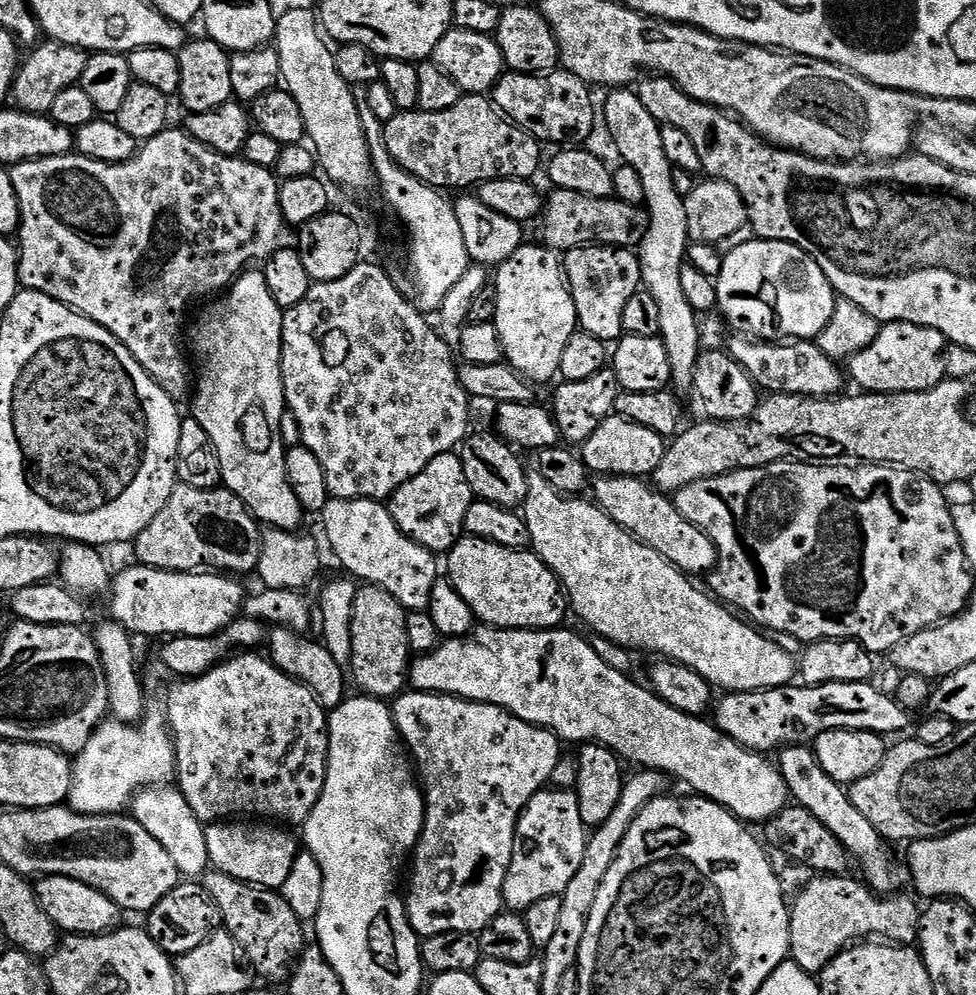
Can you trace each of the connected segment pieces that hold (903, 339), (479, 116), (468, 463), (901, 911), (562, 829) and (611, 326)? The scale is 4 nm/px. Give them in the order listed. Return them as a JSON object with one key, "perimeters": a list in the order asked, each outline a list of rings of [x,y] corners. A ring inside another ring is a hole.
{"perimeters":[[[[886,324],[870,346],[852,355],[846,372],[851,383],[853,380],[865,393],[925,392],[946,379],[945,347],[944,336],[938,330],[913,324]]],[[[461,95],[460,101],[456,105],[450,106],[450,110],[438,110],[437,112],[421,112],[419,110],[413,110],[411,112],[397,111],[396,116],[390,118],[390,122],[383,124],[383,129],[386,150],[390,150],[390,158],[392,161],[398,166],[402,166],[402,170],[406,170],[414,178],[421,180],[423,184],[429,184],[431,188],[437,190],[449,190],[448,188],[460,188],[456,190],[472,190],[479,185],[485,184],[488,180],[501,180],[502,178],[531,181],[533,179],[532,175],[534,175],[539,168],[541,171],[542,168],[542,160],[540,164],[540,148],[542,149],[541,141],[535,140],[526,130],[522,130],[519,126],[512,123],[508,117],[503,116],[487,95]]],[[[469,431],[460,444],[458,455],[462,462],[462,470],[466,470],[466,482],[470,482],[470,490],[477,500],[485,500],[494,506],[502,506],[513,510],[523,505],[528,493],[529,469],[519,460],[517,449],[501,438],[495,431]]],[[[823,874],[812,878],[812,881],[800,892],[800,897],[790,904],[790,958],[802,970],[819,974],[824,971],[831,960],[857,942],[867,941],[869,938],[879,938],[884,942],[891,942],[897,946],[912,946],[920,939],[921,905],[916,905],[908,894],[894,896],[878,896],[870,891],[868,885],[859,879],[851,880],[851,875],[825,876]]],[[[552,788],[535,792],[516,824],[510,870],[504,883],[504,908],[523,913],[525,908],[534,906],[534,902],[539,902],[542,898],[561,896],[566,886],[570,886],[574,874],[578,874],[578,866],[582,866],[582,854],[586,854],[589,835],[589,829],[582,822],[582,813],[578,811],[575,791]]],[[[588,244],[584,248],[571,248],[563,253],[562,267],[574,298],[577,325],[605,342],[615,342],[625,335],[622,313],[626,310],[626,302],[630,302],[630,298],[634,298],[634,294],[642,288],[639,255],[631,248]]]]}

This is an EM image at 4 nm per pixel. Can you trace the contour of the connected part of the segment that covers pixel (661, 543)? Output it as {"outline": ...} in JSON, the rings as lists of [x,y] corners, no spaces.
{"outline":[[[602,476],[595,484],[594,500],[601,510],[636,540],[641,540],[646,546],[662,554],[662,558],[669,560],[675,568],[685,574],[708,574],[716,567],[714,542],[705,532],[698,530],[698,526],[686,522],[686,518],[682,518],[675,503],[665,493],[656,491],[638,476]]]}

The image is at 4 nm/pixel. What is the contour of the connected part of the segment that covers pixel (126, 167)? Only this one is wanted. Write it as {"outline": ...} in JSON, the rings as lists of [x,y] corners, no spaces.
{"outline":[[[169,126],[154,138],[143,141],[142,147],[135,156],[124,164],[107,164],[101,160],[92,160],[89,156],[69,154],[58,158],[42,158],[41,160],[27,160],[21,164],[13,164],[10,168],[14,190],[18,194],[20,207],[20,230],[18,233],[18,280],[25,289],[41,292],[68,308],[73,308],[86,319],[102,326],[170,394],[174,401],[183,401],[190,392],[190,376],[188,380],[188,364],[184,361],[184,352],[180,349],[180,331],[185,331],[184,315],[188,312],[188,303],[191,300],[204,300],[223,293],[236,281],[241,272],[259,265],[272,257],[272,253],[281,247],[279,236],[286,231],[284,215],[280,209],[280,184],[274,175],[273,169],[254,166],[240,156],[223,156],[198,142],[187,130],[180,132],[175,126]]]}

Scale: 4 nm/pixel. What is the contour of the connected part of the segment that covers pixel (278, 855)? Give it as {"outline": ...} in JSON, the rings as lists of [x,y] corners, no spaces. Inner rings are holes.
{"outline":[[[221,822],[205,827],[206,850],[210,850],[209,865],[217,872],[225,872],[230,878],[244,884],[254,884],[257,888],[279,890],[290,875],[298,855],[298,840],[291,836],[289,829],[272,822]]]}

